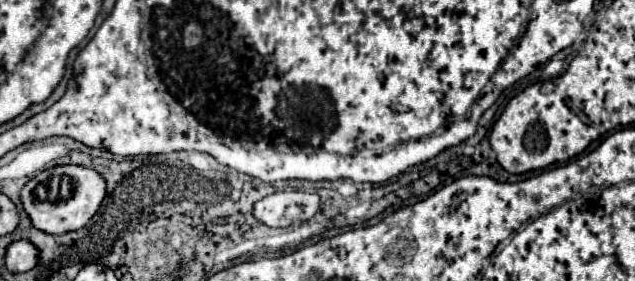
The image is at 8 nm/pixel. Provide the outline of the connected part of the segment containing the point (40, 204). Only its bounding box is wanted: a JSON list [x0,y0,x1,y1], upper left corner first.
[21,165,105,235]

